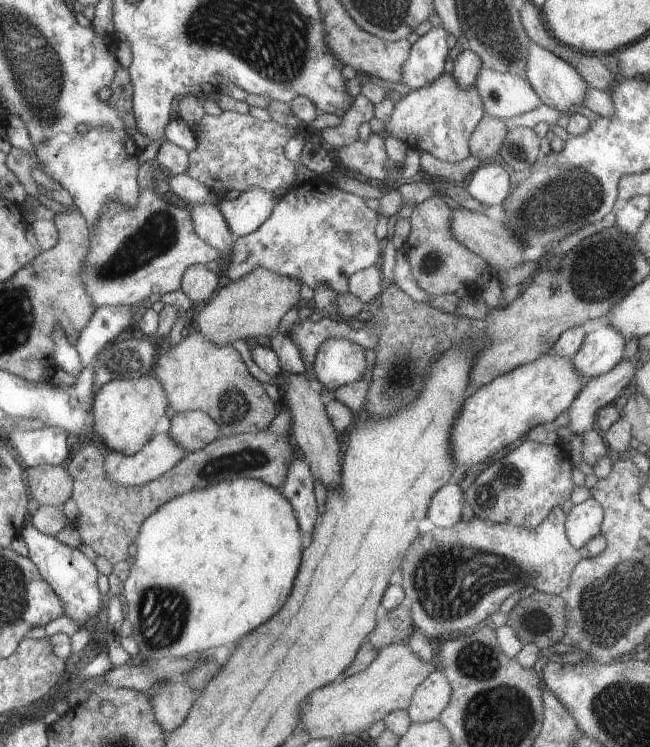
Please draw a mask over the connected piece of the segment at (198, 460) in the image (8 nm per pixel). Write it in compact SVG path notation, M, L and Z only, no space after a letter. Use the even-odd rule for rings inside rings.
M270 431L218 437L196 452L187 452L185 457L176 466L167 470L160 478L154 479L148 484L133 487L125 487L109 479L104 469L105 456L107 455L106 450L95 440L89 441L80 452L73 450L73 453L74 456L71 455L68 458L70 462L65 464L65 467L73 478L71 498L78 507L77 518L74 520L75 527L80 533L83 544L88 544L98 557L107 558L115 565L116 563L128 560L130 544L133 543L132 541L135 543L138 536L140 536L141 526L146 518L160 509L165 502L172 501L173 498L181 494L203 489L226 479L231 481L238 477L262 479L273 487L284 486L289 476L291 461L294 459L294 446L290 443L288 434L276 434Z

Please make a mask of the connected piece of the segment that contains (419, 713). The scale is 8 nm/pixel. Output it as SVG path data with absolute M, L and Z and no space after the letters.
M438 667L416 687L412 704L407 708L412 723L425 723L440 716L449 705L450 683Z

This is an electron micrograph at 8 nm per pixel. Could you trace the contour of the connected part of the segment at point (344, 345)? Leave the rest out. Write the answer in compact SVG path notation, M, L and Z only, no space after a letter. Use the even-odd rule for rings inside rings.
M331 338L319 347L314 374L318 384L336 390L360 380L366 370L366 349L344 339Z

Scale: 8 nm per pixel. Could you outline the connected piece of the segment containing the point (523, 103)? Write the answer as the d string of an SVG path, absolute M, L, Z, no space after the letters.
M480 69L475 89L481 95L485 114L506 120L540 106L539 96L532 85L521 76Z

